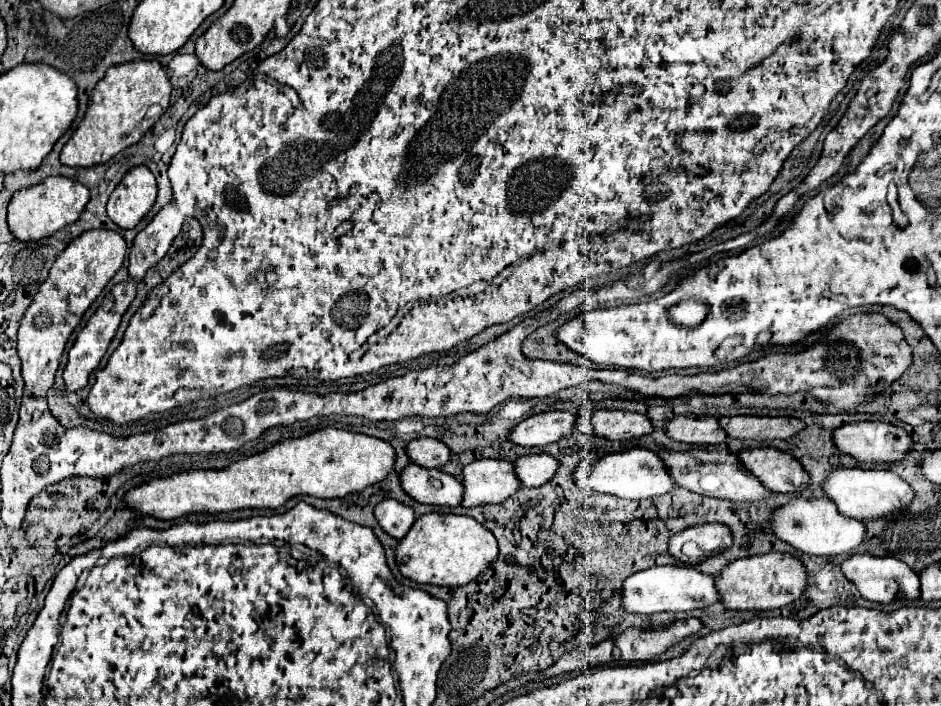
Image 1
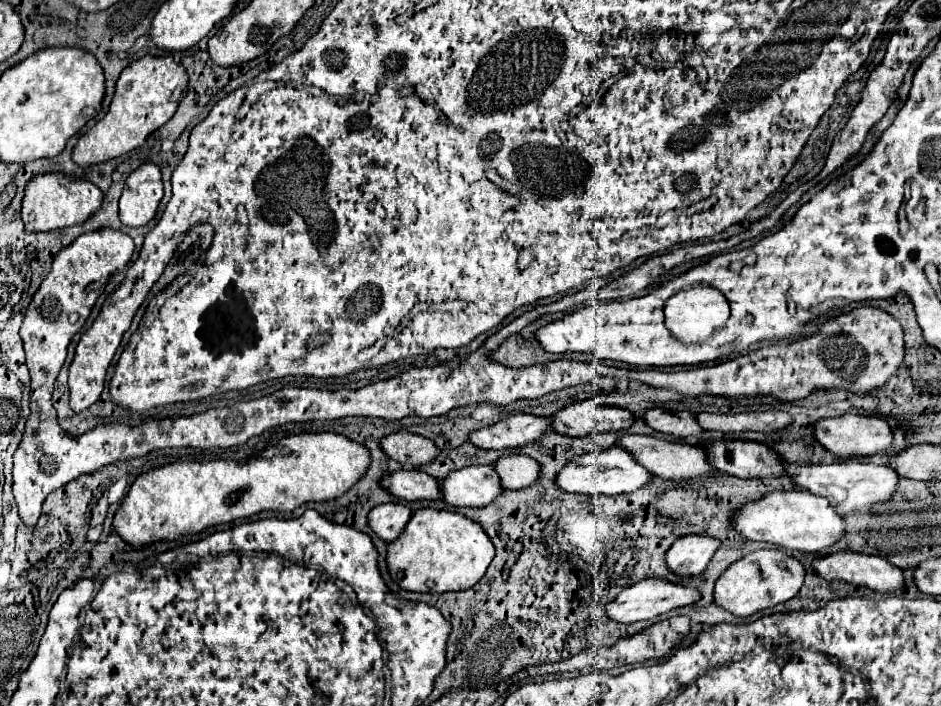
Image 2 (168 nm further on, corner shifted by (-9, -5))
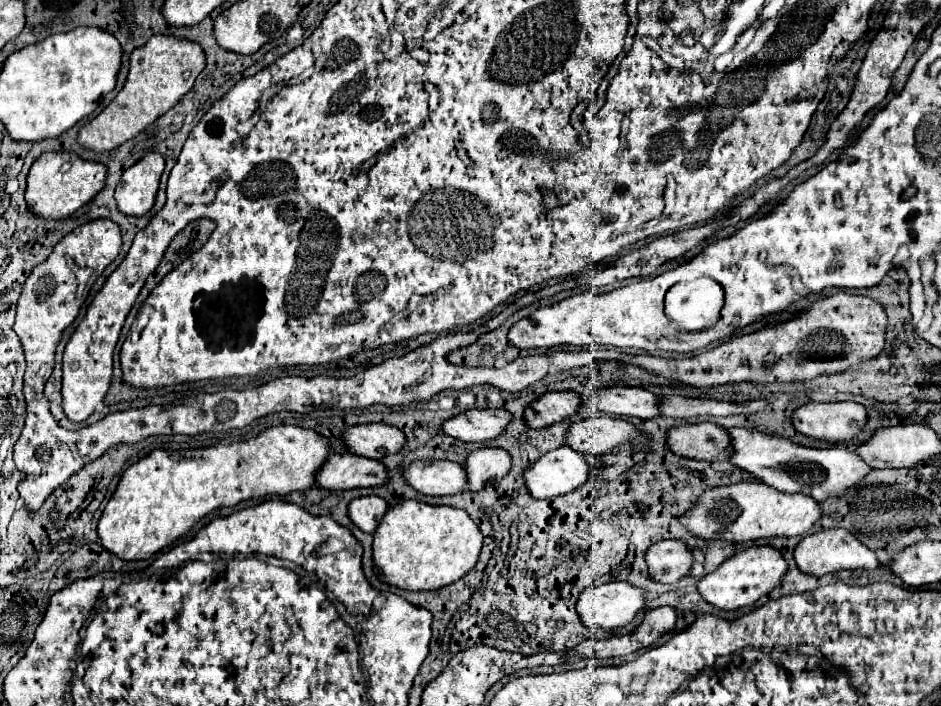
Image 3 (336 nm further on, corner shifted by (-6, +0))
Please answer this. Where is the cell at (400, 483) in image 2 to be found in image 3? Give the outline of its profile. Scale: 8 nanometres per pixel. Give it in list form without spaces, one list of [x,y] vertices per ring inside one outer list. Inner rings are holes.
[[[331,454],[317,470],[315,486],[337,492],[349,488],[371,488],[383,484],[385,480],[387,470],[377,460],[355,454]]]

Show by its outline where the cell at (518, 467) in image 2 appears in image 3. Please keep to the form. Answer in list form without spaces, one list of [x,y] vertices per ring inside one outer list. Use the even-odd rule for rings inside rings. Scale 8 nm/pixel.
[[[479,448],[465,458],[469,490],[477,492],[491,480],[501,480],[511,468],[511,456],[501,448]]]

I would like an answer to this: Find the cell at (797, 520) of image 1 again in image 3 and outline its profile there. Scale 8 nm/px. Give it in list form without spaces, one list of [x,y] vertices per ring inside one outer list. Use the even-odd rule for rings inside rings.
[[[747,482],[705,490],[697,504],[681,516],[681,524],[697,538],[747,542],[771,536],[805,536],[813,530],[819,518],[819,504],[813,502],[811,496],[785,494],[759,482]]]

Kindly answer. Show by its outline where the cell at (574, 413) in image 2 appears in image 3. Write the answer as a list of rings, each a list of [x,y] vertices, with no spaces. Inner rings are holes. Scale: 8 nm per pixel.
[[[547,392],[525,408],[523,418],[529,428],[545,428],[575,414],[579,404],[581,398],[577,392]]]

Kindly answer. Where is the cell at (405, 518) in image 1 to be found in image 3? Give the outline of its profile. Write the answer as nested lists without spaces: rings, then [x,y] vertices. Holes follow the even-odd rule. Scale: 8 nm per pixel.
[[[361,496],[351,500],[351,504],[347,506],[347,514],[355,526],[371,534],[385,516],[387,508],[387,502],[379,496]]]

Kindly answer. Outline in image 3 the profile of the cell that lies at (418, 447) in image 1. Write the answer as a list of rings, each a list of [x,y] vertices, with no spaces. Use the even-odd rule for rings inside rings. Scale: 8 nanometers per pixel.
[[[357,424],[343,430],[343,444],[351,454],[381,460],[405,444],[405,434],[387,424]]]

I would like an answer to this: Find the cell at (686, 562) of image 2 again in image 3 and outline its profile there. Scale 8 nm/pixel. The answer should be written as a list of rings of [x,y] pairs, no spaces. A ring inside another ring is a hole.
[[[661,540],[645,552],[649,576],[655,582],[673,584],[681,576],[689,574],[693,564],[691,550],[681,540]]]

